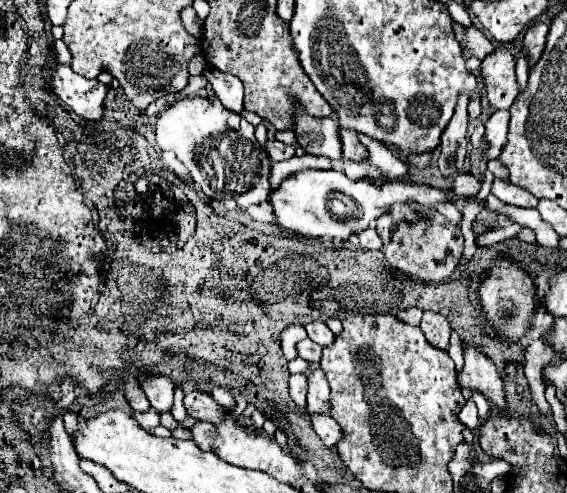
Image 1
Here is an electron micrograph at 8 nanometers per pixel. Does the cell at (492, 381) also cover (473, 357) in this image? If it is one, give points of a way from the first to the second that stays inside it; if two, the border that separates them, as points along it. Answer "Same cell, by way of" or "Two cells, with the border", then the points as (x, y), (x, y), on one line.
Same cell, by way of (481, 368)

